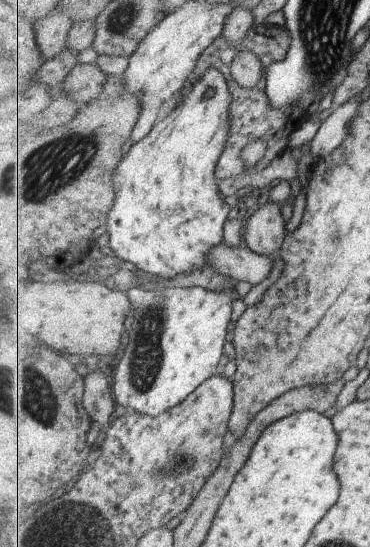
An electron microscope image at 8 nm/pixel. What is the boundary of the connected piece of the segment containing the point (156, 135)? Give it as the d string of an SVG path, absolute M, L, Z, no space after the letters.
M211 67L191 85L191 91L187 91L181 101L166 106L170 110L161 115L151 133L135 143L121 159L113 173L116 200L106 224L110 235L109 247L118 259L132 263L153 277L165 279L193 273L207 266L213 247L223 242L223 227L233 211L217 185L218 166L221 166L219 159L223 157L221 153L229 135L230 97L225 77L217 67Z

